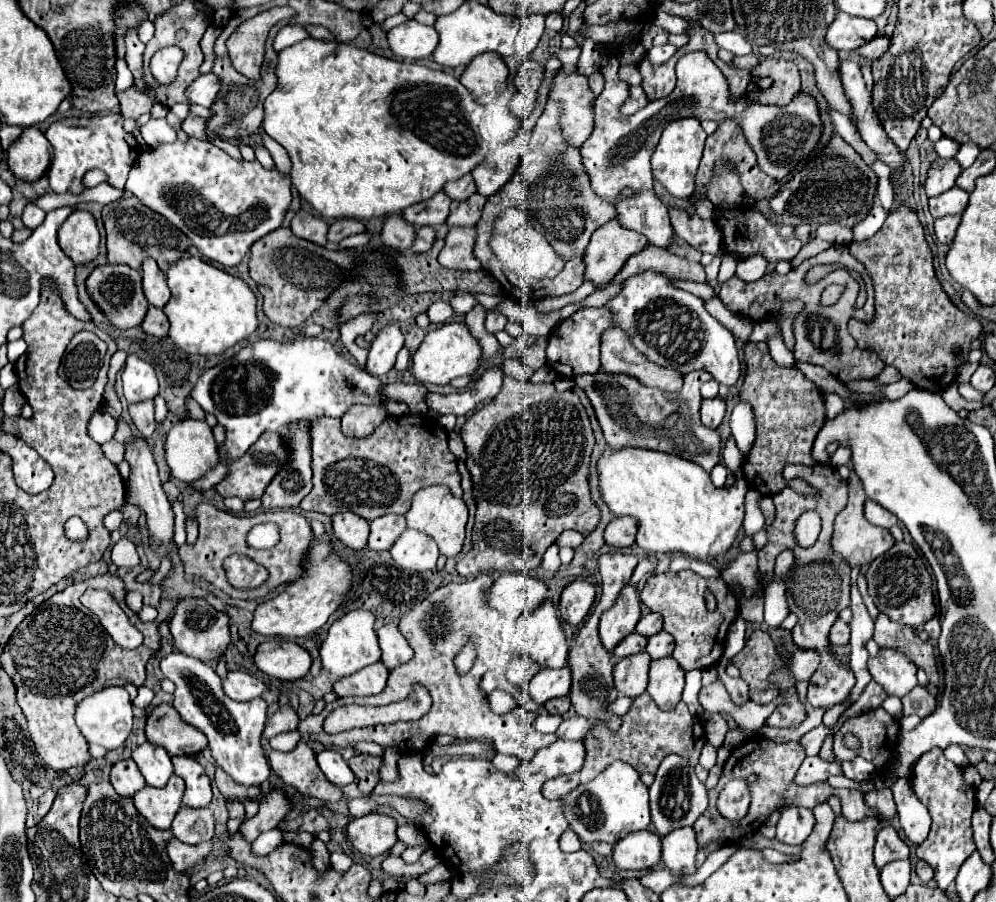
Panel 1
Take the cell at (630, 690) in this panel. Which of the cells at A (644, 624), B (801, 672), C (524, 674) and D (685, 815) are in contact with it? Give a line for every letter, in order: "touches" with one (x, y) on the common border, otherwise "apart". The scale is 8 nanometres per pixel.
A: apart
B: apart
C: apart
D: apart

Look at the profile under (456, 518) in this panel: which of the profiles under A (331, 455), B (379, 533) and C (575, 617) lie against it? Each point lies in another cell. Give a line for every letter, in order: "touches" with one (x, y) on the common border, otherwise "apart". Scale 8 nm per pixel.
A: touches (432, 485)
B: touches (405, 521)
C: apart

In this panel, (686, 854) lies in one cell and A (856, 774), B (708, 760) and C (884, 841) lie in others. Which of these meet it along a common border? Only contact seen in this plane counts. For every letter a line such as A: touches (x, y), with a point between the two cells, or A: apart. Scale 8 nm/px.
A: apart
B: apart
C: apart

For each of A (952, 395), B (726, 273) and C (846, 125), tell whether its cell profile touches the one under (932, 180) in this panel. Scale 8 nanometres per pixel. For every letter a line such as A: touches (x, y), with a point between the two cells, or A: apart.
A: apart
B: apart
C: apart

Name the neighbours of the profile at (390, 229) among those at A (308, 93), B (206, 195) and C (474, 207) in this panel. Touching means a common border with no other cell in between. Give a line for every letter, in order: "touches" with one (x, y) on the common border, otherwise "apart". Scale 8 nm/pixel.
A: touches (391, 213)
B: apart
C: apart

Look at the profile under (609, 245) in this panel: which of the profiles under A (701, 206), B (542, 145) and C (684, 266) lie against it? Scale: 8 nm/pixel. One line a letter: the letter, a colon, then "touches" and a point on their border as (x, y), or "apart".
A: apart
B: touches (587, 246)
C: touches (626, 261)

